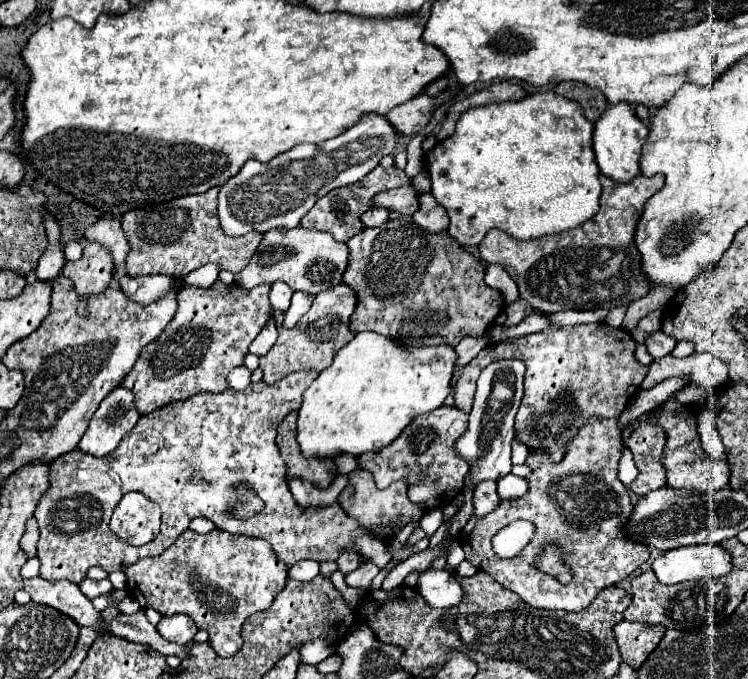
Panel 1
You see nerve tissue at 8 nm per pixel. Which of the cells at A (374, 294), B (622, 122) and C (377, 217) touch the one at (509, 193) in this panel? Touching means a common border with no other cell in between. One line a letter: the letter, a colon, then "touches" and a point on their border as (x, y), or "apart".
A: touches (455, 240)
B: touches (594, 151)
C: apart

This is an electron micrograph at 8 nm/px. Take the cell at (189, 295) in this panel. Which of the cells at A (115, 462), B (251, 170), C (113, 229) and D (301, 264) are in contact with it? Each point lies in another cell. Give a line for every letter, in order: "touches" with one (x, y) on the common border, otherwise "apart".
A: touches (184, 399)
B: apart
C: apart
D: touches (252, 287)

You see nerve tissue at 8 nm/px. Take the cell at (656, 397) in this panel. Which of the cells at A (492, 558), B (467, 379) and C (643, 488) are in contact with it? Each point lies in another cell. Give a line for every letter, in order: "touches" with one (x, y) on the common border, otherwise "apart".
A: touches (618, 423)
B: touches (629, 404)
C: touches (637, 418)

